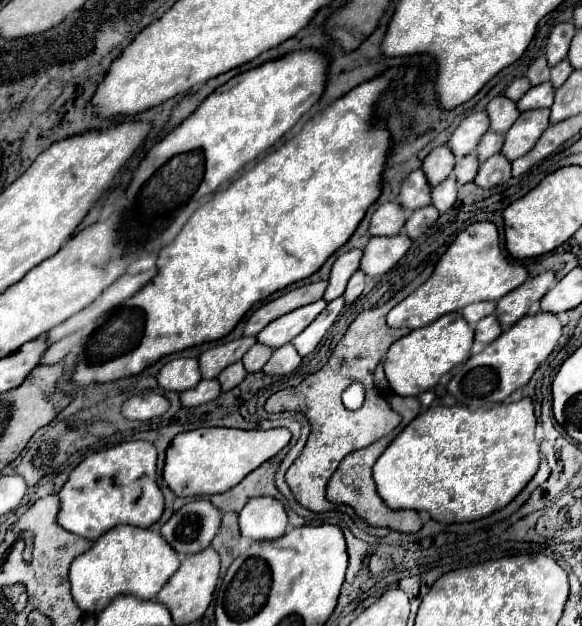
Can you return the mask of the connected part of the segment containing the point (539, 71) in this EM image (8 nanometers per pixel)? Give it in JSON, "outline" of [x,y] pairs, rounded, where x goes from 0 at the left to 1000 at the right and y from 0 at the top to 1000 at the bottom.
{"outline":[[[928,89],[924,96],[918,96],[918,102],[907,109],[907,128],[914,137],[924,137],[931,131],[942,131],[945,128],[945,105],[938,99],[935,89]]]}

